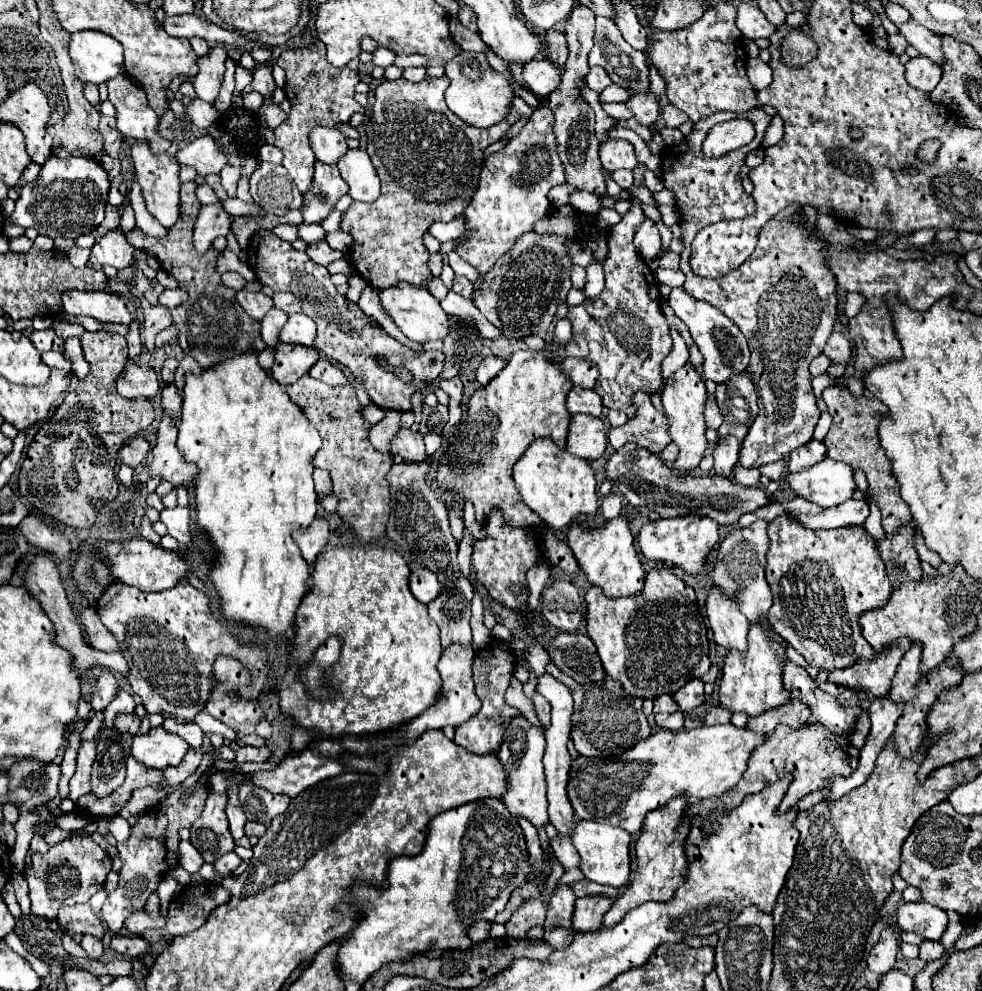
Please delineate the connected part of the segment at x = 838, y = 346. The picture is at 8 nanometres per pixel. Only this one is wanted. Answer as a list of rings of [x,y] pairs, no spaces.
[[[833,332],[825,344],[823,354],[827,354],[831,358],[831,362],[845,364],[851,358],[851,344],[841,332]]]

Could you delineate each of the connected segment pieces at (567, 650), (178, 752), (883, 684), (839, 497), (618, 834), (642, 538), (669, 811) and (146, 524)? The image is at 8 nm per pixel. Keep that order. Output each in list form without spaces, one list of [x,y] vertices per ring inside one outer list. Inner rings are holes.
[[[557,634],[545,644],[551,662],[563,670],[563,674],[577,682],[599,682],[605,678],[603,666],[599,664],[597,650],[585,634]]]
[[[161,726],[133,738],[133,758],[143,762],[145,766],[159,770],[167,766],[177,766],[187,750],[189,744],[183,738],[165,732]]]
[[[901,638],[897,644],[893,644],[891,648],[881,652],[873,660],[869,662],[859,660],[857,664],[845,670],[835,670],[829,674],[827,680],[837,686],[851,686],[853,690],[867,690],[869,696],[883,698],[889,694],[895,668],[909,648],[911,648],[909,640]]]
[[[825,458],[803,472],[787,474],[787,482],[797,496],[803,496],[823,508],[831,508],[853,498],[853,492],[857,490],[853,472],[853,466]]]
[[[581,820],[573,832],[573,846],[577,848],[581,856],[581,872],[585,874],[587,880],[601,884],[601,886],[613,886],[621,888],[629,880],[629,842],[631,836],[609,824],[599,824],[591,820]]]
[[[695,514],[687,518],[655,520],[645,524],[639,532],[639,546],[647,560],[655,564],[673,562],[681,566],[687,574],[699,574],[703,570],[705,556],[717,542],[719,542],[719,524],[711,522],[711,518],[695,518]]]
[[[679,796],[679,798],[673,798],[667,806],[647,814],[647,818],[643,822],[641,836],[635,844],[635,848],[637,848],[637,872],[633,876],[633,882],[627,886],[627,890],[615,900],[611,910],[603,916],[603,928],[615,926],[619,920],[623,920],[623,916],[629,910],[641,906],[643,902],[649,902],[649,900],[667,902],[667,900],[671,900],[675,896],[675,890],[683,884],[683,880],[687,880],[689,860],[685,854],[683,842],[687,840],[689,826],[681,824],[685,802],[687,802],[685,796]]]
[[[146,517],[142,521],[140,534],[144,539],[154,544],[158,544],[161,541],[161,537],[156,534],[153,530],[152,523]]]

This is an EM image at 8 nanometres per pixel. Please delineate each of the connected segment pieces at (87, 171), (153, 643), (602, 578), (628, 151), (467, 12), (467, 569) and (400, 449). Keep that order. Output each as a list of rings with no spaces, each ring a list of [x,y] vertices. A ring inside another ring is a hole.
[[[49,154],[47,162],[43,162],[41,166],[39,178],[21,188],[15,210],[9,214],[7,220],[23,228],[37,228],[39,234],[49,236],[49,238],[57,238],[57,236],[79,238],[83,234],[93,232],[101,224],[103,220],[101,196],[105,198],[109,194],[109,188],[111,188],[111,180],[109,180],[109,172],[103,166],[103,162],[95,162],[91,158],[59,158],[55,154]]]
[[[179,582],[179,586],[171,590],[153,594],[125,584],[111,584],[97,600],[95,608],[107,630],[115,634],[121,654],[129,664],[127,680],[131,690],[141,696],[149,714],[159,712],[193,722],[195,714],[203,710],[207,692],[213,686],[211,666],[217,654],[237,658],[255,676],[249,686],[241,688],[245,698],[259,698],[267,682],[267,654],[261,648],[241,646],[231,628],[213,616],[207,594],[193,588],[189,582]]]
[[[625,516],[607,520],[601,526],[601,530],[585,528],[581,524],[571,524],[567,544],[573,550],[585,578],[591,582],[591,586],[599,586],[605,596],[621,598],[621,596],[639,594],[643,590],[645,570],[641,566],[641,560],[637,558],[637,552],[633,546],[633,536],[631,536]]]
[[[609,140],[609,142],[601,144],[599,156],[601,156],[601,164],[603,164],[609,172],[615,172],[615,170],[619,170],[619,168],[633,170],[633,168],[637,166],[635,148],[633,148],[633,144],[627,142],[627,140]]]
[[[461,6],[461,10],[459,10],[459,22],[461,22],[465,28],[469,28],[471,32],[477,32],[475,12],[473,12],[471,8],[467,8],[467,6]]]
[[[465,530],[465,536],[463,536],[463,540],[461,540],[461,544],[459,544],[459,566],[461,566],[461,574],[465,576],[465,578],[469,578],[469,574],[471,574],[471,550],[473,550],[473,536]]]
[[[399,430],[397,438],[391,440],[389,452],[391,454],[399,454],[399,456],[403,456],[409,462],[423,462],[427,458],[423,438],[413,434],[411,430]]]

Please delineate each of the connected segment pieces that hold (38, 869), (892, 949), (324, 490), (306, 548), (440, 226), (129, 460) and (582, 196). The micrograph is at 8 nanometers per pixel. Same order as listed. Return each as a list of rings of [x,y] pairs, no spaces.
[[[91,836],[69,838],[51,846],[49,852],[45,854],[33,854],[31,866],[25,872],[33,914],[41,918],[55,918],[61,906],[89,902],[89,898],[97,890],[101,890],[109,872],[111,872],[111,858],[99,844],[91,840]]]
[[[889,924],[883,932],[879,942],[875,944],[875,948],[871,950],[869,958],[867,958],[867,966],[869,970],[877,972],[877,974],[885,974],[887,970],[893,968],[895,964],[895,956],[899,950],[899,928],[897,924]]]
[[[315,468],[313,472],[313,480],[315,480],[315,490],[319,492],[319,496],[327,496],[331,492],[331,478],[327,474],[327,470]]]
[[[315,518],[305,530],[297,530],[293,538],[301,550],[301,556],[307,560],[309,566],[313,566],[317,554],[329,542],[329,522],[325,518]]]
[[[455,218],[453,222],[433,222],[431,224],[431,234],[439,240],[439,242],[447,242],[453,240],[455,236],[459,236],[463,232],[463,220]]]
[[[137,436],[127,446],[123,446],[121,460],[123,460],[123,464],[129,464],[131,468],[137,468],[137,466],[143,464],[143,460],[147,458],[149,452],[151,452],[151,442],[143,436]]]
[[[573,192],[569,198],[569,204],[573,204],[581,212],[587,212],[593,216],[597,216],[603,210],[601,198],[595,194],[589,194],[589,192]]]

